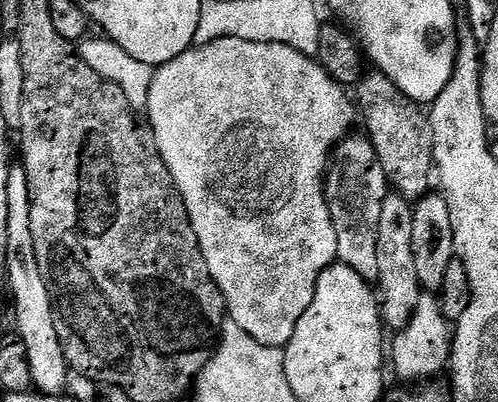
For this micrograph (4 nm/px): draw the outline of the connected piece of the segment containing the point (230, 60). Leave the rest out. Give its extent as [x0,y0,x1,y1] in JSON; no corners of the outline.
[146,39,358,347]

